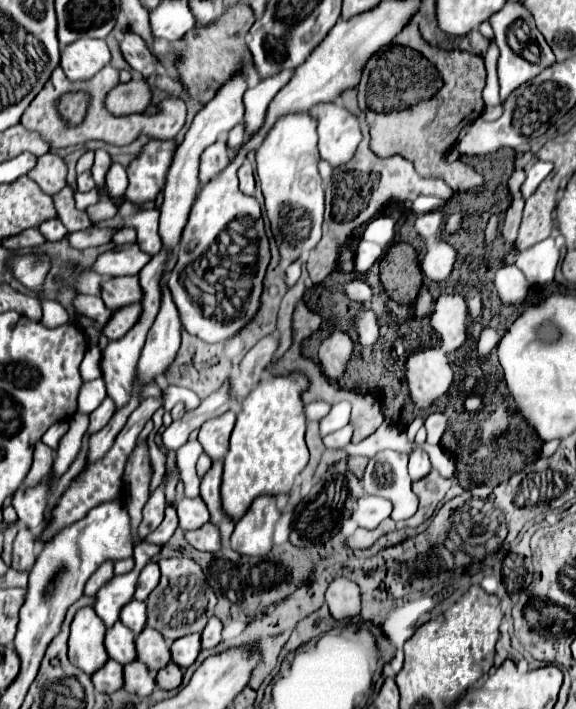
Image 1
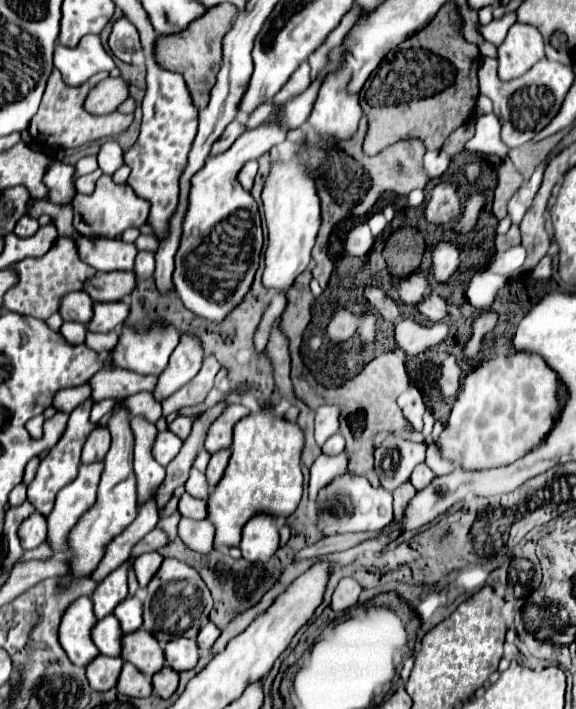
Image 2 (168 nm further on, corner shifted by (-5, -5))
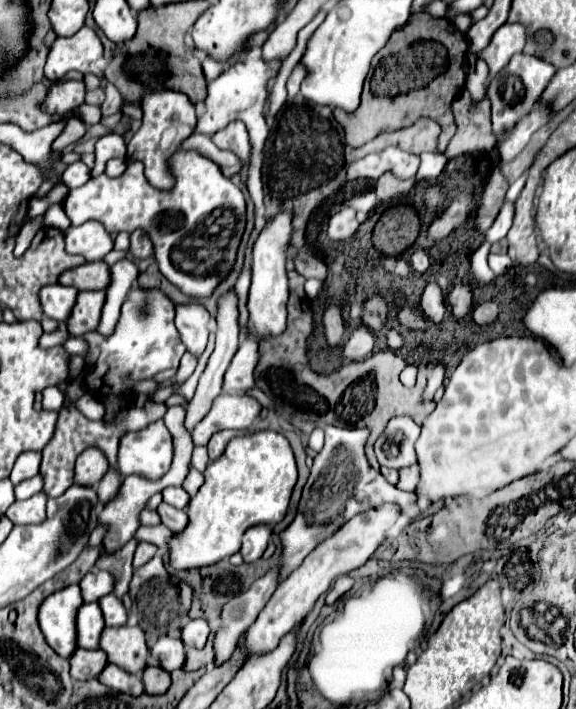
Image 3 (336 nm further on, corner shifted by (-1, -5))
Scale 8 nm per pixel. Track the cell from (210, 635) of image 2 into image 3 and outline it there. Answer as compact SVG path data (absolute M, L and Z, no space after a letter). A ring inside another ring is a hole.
M189 619L181 629L181 639L185 647L201 649L207 641L207 635L209 635L209 623L205 619Z

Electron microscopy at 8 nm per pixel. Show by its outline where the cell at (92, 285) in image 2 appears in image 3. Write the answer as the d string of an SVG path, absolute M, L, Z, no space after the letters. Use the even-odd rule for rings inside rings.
M105 261L85 263L59 277L61 285L71 285L79 291L105 291L111 285L111 271Z

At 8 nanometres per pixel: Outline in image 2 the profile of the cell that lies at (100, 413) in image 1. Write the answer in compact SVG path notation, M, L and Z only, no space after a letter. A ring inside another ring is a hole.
M97 427L97 429L89 435L89 439L87 439L85 447L83 447L81 463L83 463L83 465L89 465L89 463L99 463L99 461L103 461L105 455L107 455L107 451L109 451L109 439L111 439L109 429L107 429L107 427Z

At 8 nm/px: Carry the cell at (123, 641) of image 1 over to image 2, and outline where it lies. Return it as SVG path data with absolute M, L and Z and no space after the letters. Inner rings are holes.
M107 615L99 619L91 629L91 639L97 645L99 653L119 657L119 639L123 637L123 631L115 619L115 615Z

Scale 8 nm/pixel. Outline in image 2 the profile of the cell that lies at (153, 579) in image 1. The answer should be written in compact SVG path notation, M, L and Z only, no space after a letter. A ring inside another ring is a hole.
M151 551L151 553L143 553L135 559L133 563L133 569L135 569L135 575L137 575L137 581L139 581L139 587L147 587L147 583L151 581L151 575L155 575L155 571L159 569L163 557L157 553L157 551Z

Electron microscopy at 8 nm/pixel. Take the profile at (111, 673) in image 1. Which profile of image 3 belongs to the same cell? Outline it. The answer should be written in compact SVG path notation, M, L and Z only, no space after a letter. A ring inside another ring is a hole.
M79 649L73 653L69 663L71 663L71 677L73 679L77 679L77 681L97 679L101 675L103 667L107 665L107 655L103 655L101 649L97 649L97 651Z

